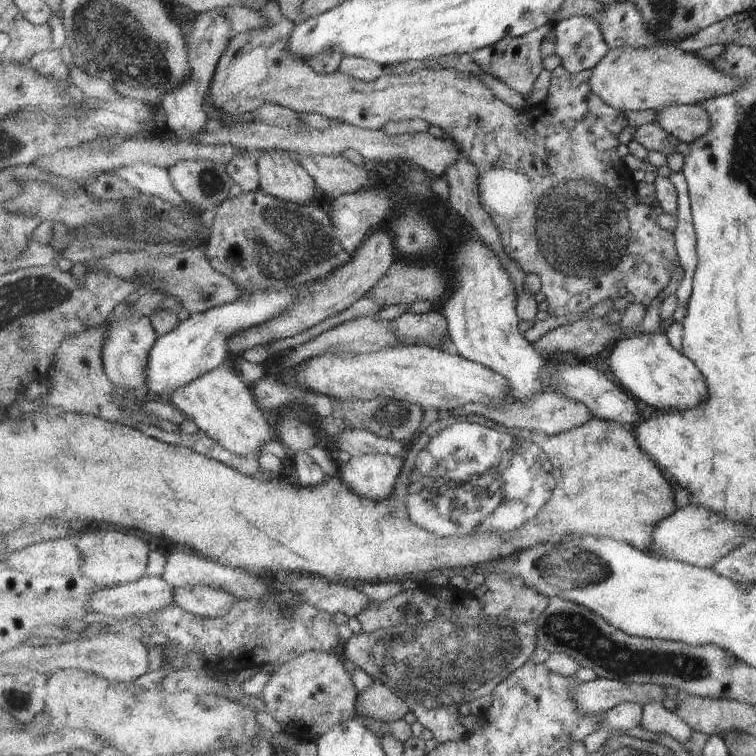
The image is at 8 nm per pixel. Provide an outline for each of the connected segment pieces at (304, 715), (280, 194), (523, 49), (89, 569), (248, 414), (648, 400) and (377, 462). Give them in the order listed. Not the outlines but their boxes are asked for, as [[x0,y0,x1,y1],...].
[[261,651,359,742],[258,151,319,204],[471,24,556,97],[76,530,154,588],[169,356,281,456],[608,330,709,412],[341,454,403,500]]

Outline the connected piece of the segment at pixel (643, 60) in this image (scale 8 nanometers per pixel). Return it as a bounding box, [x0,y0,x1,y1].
[592,45,742,112]

